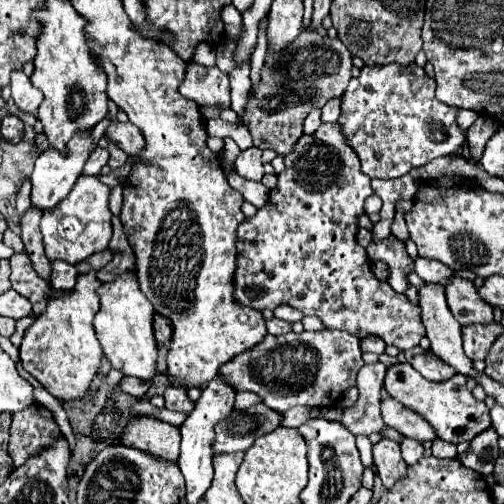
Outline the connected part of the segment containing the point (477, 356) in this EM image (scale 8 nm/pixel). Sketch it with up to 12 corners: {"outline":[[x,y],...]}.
{"outline":[[499,322],[463,328],[463,348],[471,360],[485,360]]}

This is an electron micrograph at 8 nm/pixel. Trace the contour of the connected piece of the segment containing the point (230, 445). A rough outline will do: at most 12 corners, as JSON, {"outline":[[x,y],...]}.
{"outline":[[265,404],[235,410],[217,424],[213,452],[247,450],[279,428],[283,416]]}

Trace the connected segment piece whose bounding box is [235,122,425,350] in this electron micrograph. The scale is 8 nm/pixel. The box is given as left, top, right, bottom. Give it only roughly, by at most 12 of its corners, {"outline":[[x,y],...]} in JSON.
{"outline":[[339,122],[237,228],[235,300],[401,350],[421,308],[373,276],[373,194]]}

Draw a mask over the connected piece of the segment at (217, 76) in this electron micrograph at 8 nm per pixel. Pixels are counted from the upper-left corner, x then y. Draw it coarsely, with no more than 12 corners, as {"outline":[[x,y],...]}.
{"outline":[[189,62],[179,90],[201,108],[229,108],[229,76]]}

